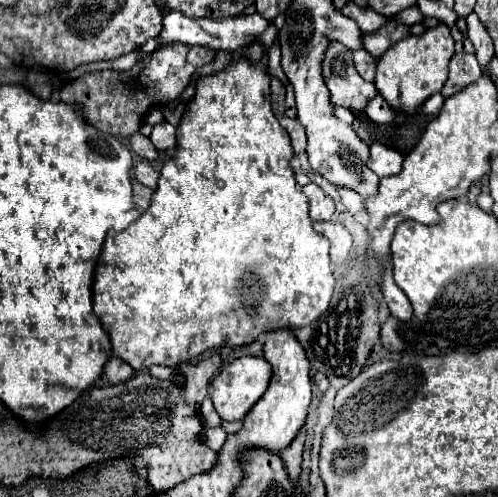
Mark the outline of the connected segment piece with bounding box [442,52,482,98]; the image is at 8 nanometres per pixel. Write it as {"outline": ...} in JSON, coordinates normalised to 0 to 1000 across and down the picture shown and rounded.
{"outline":[[[936,105],[912,109],[904,121],[904,153],[888,177],[888,193],[904,197],[908,189],[924,185],[940,169],[952,169],[956,157],[964,157],[964,149],[968,149],[968,141],[964,141],[952,109],[936,109]]]}

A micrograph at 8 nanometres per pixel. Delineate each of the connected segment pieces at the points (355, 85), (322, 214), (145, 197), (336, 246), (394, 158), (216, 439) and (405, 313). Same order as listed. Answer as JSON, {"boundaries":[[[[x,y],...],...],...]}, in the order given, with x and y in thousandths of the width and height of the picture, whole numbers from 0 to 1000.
{"boundaries":[[[[663,85],[659,101],[655,101],[651,129],[647,129],[647,145],[651,145],[651,161],[659,169],[659,181],[667,189],[667,209],[691,213],[707,229],[739,241],[739,233],[731,229],[731,217],[735,217],[735,205],[755,189],[755,173],[747,165],[735,165],[731,157],[723,157],[723,149],[715,145],[711,125],[707,125],[707,101],[683,85]]],[[[618,366],[606,386],[618,398],[618,419],[622,419],[622,439],[627,443],[663,443],[671,431],[671,406],[659,390],[647,386],[647,378],[631,366]]],[[[261,358],[265,362],[265,378],[269,378],[269,390],[273,390],[273,423],[289,423],[301,406],[301,394],[305,394],[305,378],[289,378],[289,370],[281,370],[273,358]]],[[[631,447],[631,463],[663,483],[667,535],[691,531],[703,499],[707,499],[707,475],[695,463],[695,455],[679,451],[679,447]]],[[[751,286],[743,294],[743,326],[739,334],[763,354],[791,354],[791,350],[803,350],[803,338],[807,338],[807,306],[799,306],[795,298],[779,294],[779,290],[767,290],[767,286]]],[[[438,857],[438,861],[410,861],[406,885],[410,885],[410,893],[418,893],[418,901],[438,909],[446,901],[446,893],[454,889],[454,869],[450,869],[446,857]]],[[[779,535],[779,547],[771,551],[771,571],[767,571],[767,584],[771,584],[771,604],[787,628],[791,640],[799,644],[823,644],[827,640],[827,616],[823,616],[823,604],[811,596],[811,588],[803,588],[803,579],[795,579],[795,567],[787,559],[787,535]]]]}

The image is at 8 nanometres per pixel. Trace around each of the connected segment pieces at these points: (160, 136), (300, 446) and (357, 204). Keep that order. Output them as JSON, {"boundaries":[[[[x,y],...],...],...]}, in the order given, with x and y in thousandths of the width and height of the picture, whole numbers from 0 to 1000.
{"boundaries":[[[[321,245],[305,254],[305,290],[317,302],[341,302],[353,294],[353,258],[341,245]]],[[[602,865],[602,873],[594,877],[594,885],[566,909],[566,926],[574,934],[574,946],[582,954],[582,962],[598,962],[602,954],[602,934],[606,934],[606,905],[610,905],[610,885],[614,885],[614,869]]],[[[683,378],[679,390],[683,390],[687,410],[695,414],[695,423],[699,423],[707,435],[715,435],[719,427],[731,423],[731,410],[727,410],[723,390],[715,390],[715,386],[707,386],[707,382],[695,382],[695,378]]]]}

